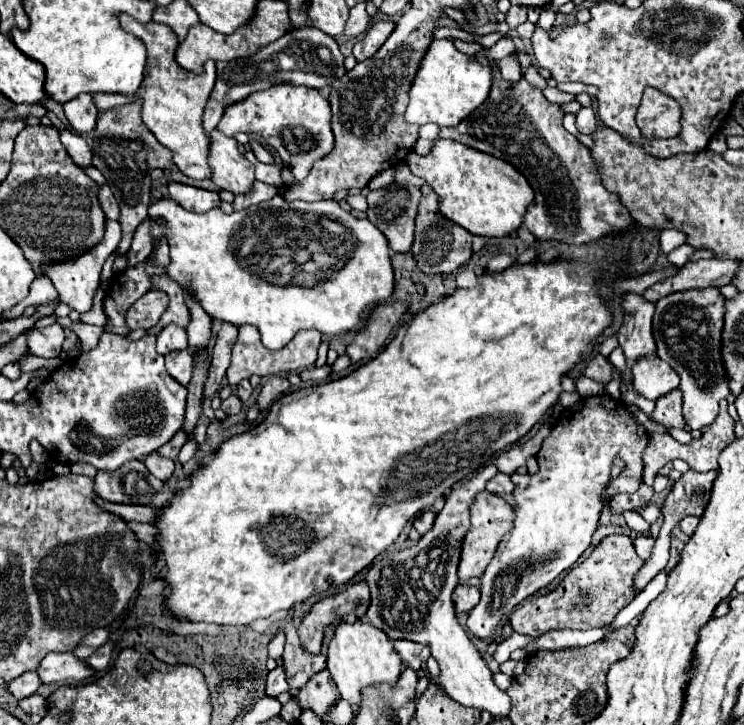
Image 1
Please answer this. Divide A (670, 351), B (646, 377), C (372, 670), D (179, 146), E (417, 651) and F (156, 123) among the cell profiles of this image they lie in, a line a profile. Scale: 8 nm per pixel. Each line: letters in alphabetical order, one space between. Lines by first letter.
A
B
C
D F
E

